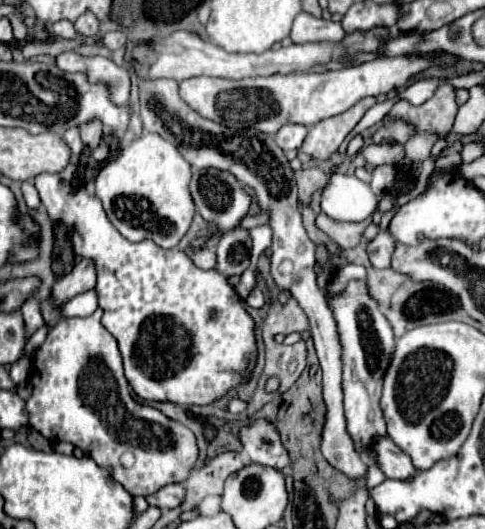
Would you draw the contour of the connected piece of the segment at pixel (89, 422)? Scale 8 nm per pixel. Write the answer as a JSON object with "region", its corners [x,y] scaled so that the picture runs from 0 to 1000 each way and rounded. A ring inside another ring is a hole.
{"region":[[[198,584],[186,599],[144,599],[124,607],[87,648],[78,671],[70,675],[70,698],[62,720],[70,728],[66,750],[54,758],[54,781],[62,784],[62,807],[82,815],[99,834],[140,834],[165,845],[181,864],[190,864],[206,883],[219,883],[235,909],[252,913],[272,936],[305,940],[346,913],[375,913],[388,905],[392,890],[408,871],[404,822],[375,800],[342,788],[318,769],[289,766],[272,754],[268,728],[252,701],[252,675],[235,637],[206,611],[210,584]],[[268,853],[276,856],[276,879],[256,883],[247,864]]]}

